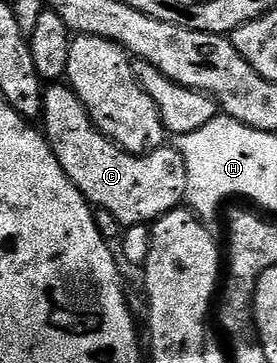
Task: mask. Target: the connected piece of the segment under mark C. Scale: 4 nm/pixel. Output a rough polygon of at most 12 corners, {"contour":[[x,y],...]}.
{"contour":[[66,84],[41,129],[87,204],[150,226],[184,204],[172,147],[126,153]]}

